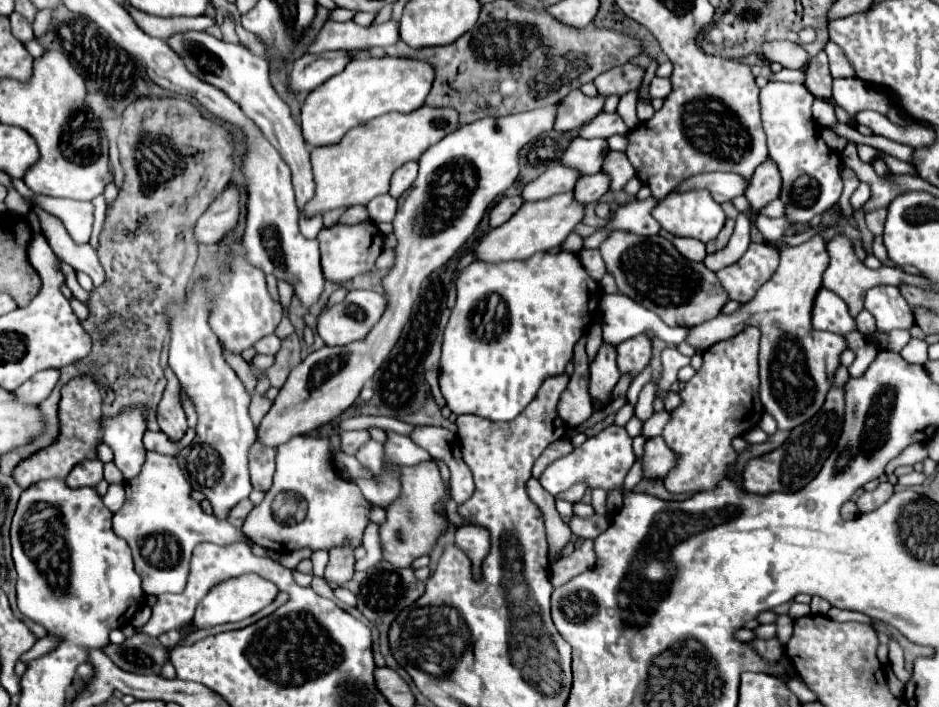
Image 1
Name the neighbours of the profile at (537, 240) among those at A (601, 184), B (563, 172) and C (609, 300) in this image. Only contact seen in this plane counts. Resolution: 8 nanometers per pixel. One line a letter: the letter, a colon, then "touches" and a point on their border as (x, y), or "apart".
A: touches (576, 200)
B: touches (549, 197)
C: apart

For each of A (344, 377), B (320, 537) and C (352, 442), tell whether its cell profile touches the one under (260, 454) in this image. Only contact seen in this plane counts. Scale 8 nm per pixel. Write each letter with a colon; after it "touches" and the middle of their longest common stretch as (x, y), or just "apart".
A: touches (265, 445)
B: touches (274, 472)
C: apart

